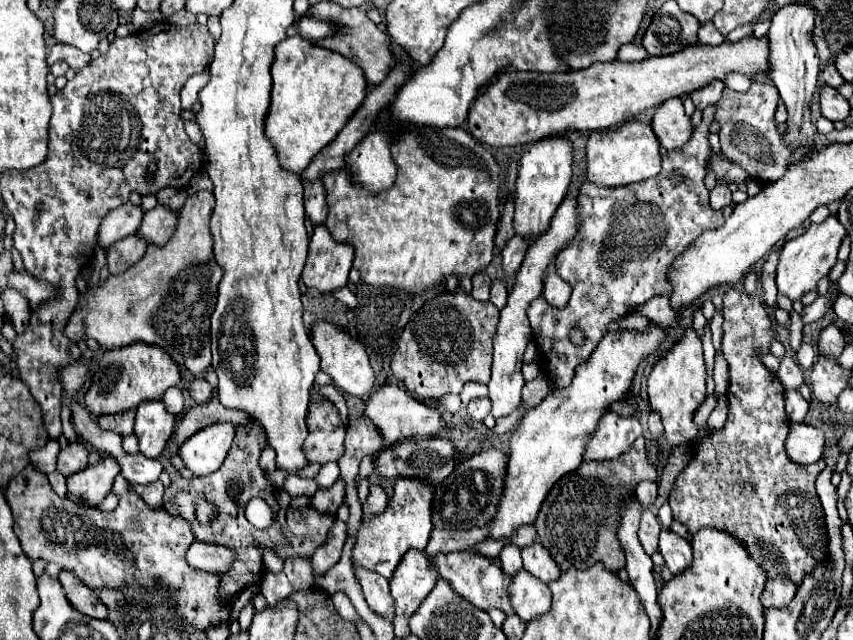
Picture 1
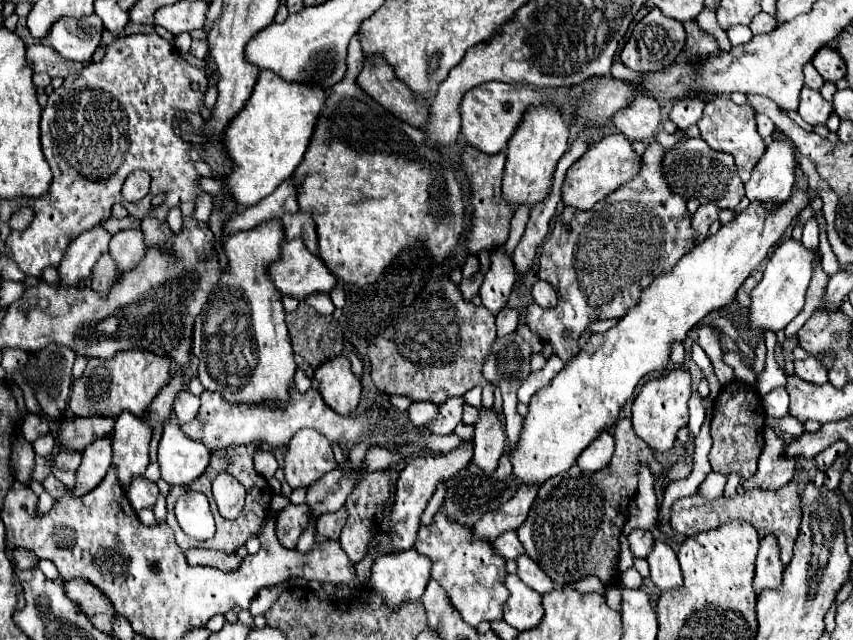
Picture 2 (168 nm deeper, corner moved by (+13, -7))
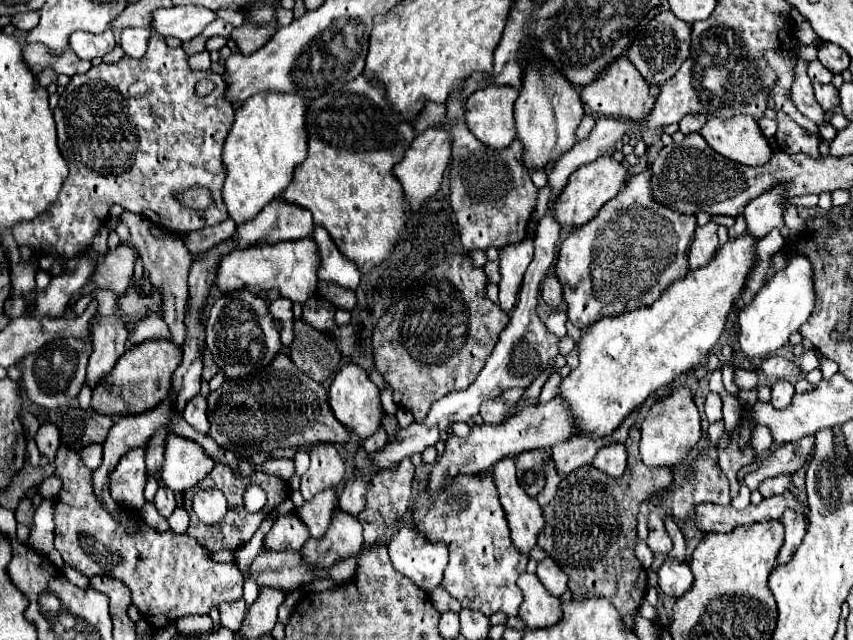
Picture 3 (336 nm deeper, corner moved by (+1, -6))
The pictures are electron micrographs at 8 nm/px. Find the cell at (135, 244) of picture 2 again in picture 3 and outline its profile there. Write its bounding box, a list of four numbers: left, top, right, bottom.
[89,245,137,295]

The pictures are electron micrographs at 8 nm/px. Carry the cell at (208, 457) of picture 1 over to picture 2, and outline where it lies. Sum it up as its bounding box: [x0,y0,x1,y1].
[159,410,211,486]

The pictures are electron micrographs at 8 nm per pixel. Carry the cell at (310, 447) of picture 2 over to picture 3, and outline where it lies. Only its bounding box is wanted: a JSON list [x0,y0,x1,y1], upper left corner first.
[301,445,345,501]

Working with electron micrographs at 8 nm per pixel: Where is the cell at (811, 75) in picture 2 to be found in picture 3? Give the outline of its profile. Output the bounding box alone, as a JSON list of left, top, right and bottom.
[807,59,833,83]

